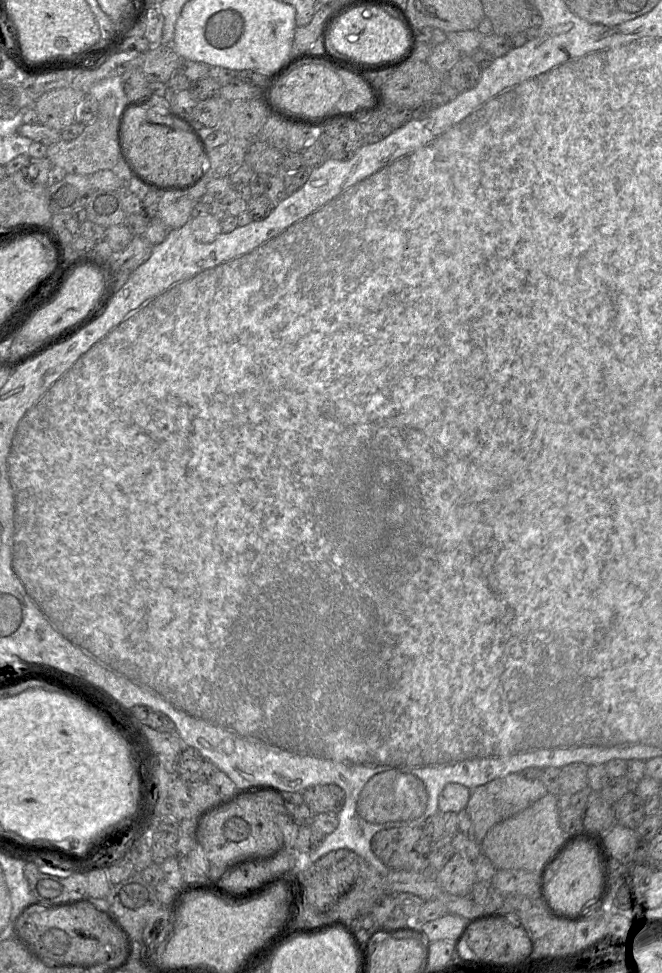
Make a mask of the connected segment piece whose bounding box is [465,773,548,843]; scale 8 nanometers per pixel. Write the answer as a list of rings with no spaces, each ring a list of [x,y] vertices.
[[[511,773],[470,790],[465,810],[473,825],[474,840],[480,843],[494,825],[518,814],[548,793],[539,779],[527,779],[521,773]]]

